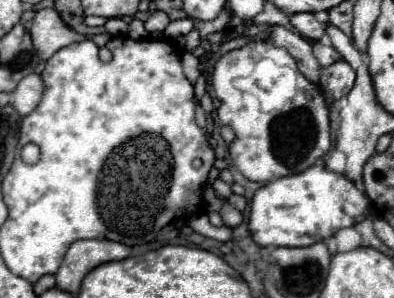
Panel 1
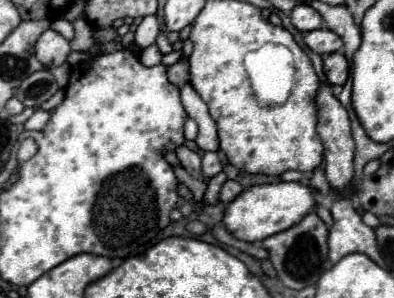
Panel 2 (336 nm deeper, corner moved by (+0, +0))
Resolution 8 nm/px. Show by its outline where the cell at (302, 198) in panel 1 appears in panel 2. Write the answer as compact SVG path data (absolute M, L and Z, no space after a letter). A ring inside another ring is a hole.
M270 183L270 185L254 185L242 191L234 201L228 203L224 211L226 229L242 241L262 241L268 235L276 235L276 231L284 231L298 223L308 211L314 207L314 191L300 183Z

